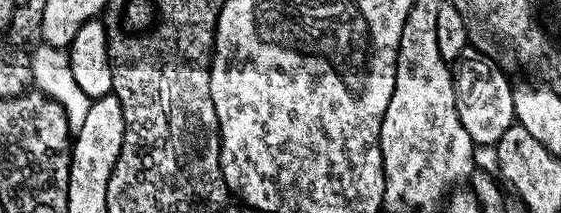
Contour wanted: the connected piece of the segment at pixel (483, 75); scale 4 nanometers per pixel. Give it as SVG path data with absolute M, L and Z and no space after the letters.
M465 48L457 56L455 62L451 63L450 69L452 71L452 83L454 84L454 100L458 104L458 120L462 120L462 128L466 128L466 132L470 132L470 140L477 147L495 147L496 143L502 140L504 133L516 122L514 96L512 95L513 83L508 83L507 76L503 74L505 71L497 63L484 55L482 51L471 48Z

